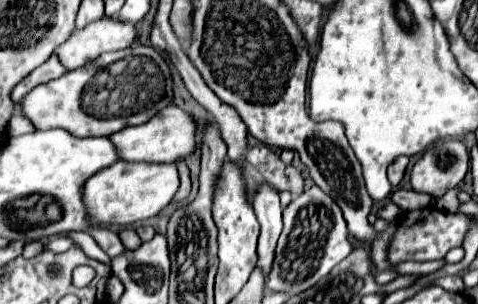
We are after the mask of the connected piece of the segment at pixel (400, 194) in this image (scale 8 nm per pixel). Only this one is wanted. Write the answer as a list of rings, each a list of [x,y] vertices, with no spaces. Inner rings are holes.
[[[396,189],[396,191],[392,191],[390,199],[392,199],[402,211],[424,209],[424,207],[430,205],[430,195],[418,193],[418,191],[406,191],[406,189]]]

